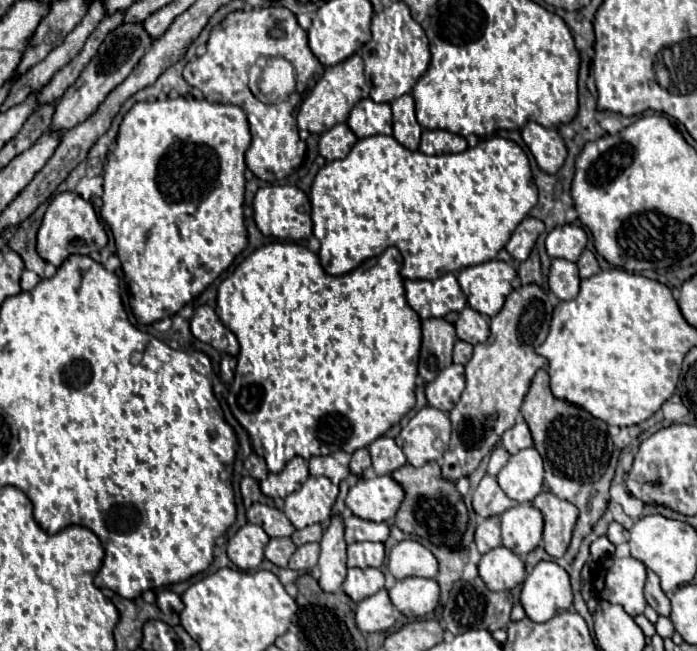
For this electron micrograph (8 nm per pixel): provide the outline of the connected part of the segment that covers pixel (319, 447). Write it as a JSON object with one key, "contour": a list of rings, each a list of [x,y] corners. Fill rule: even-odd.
{"contour":[[[275,241],[255,249],[233,271],[233,275],[223,279],[223,283],[219,285],[215,311],[219,313],[219,319],[223,321],[223,325],[227,325],[235,333],[235,337],[241,345],[241,351],[237,355],[235,379],[229,387],[227,403],[229,403],[229,409],[233,411],[235,419],[249,433],[253,451],[267,461],[267,469],[271,473],[279,473],[285,467],[285,463],[297,455],[303,459],[311,459],[313,455],[329,455],[329,453],[337,453],[337,451],[353,453],[361,447],[367,447],[367,445],[371,445],[371,441],[381,437],[391,425],[399,423],[415,407],[415,377],[418,376],[417,366],[421,347],[421,319],[407,305],[403,279],[399,275],[401,265],[403,265],[401,253],[395,247],[389,247],[385,253],[363,261],[357,269],[353,269],[345,275],[333,277],[333,275],[323,273],[323,267],[319,265],[319,257],[315,253],[311,253],[307,247],[291,241],[289,243]]]}

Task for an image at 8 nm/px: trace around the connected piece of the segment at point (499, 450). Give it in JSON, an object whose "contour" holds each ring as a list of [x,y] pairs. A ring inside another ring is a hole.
{"contour":[[[497,445],[497,447],[493,449],[493,453],[491,453],[491,461],[489,461],[487,473],[489,473],[491,477],[497,477],[499,469],[501,469],[501,467],[507,463],[507,459],[509,459],[509,453],[507,453],[507,449],[503,449],[501,445]]]}

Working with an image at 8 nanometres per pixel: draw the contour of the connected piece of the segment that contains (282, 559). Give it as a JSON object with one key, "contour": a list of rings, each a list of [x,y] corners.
{"contour":[[[281,537],[281,539],[271,539],[265,547],[265,559],[269,559],[273,565],[277,567],[287,567],[289,557],[295,553],[295,545],[289,537]]]}

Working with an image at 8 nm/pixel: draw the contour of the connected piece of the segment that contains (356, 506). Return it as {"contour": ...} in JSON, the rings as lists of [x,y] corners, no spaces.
{"contour":[[[391,475],[359,479],[345,499],[353,515],[367,521],[391,521],[403,501],[403,489]]]}

